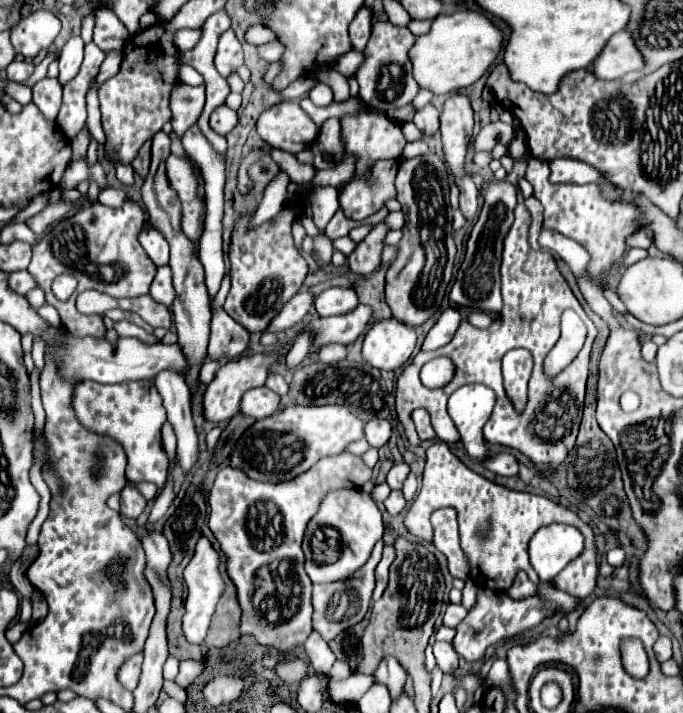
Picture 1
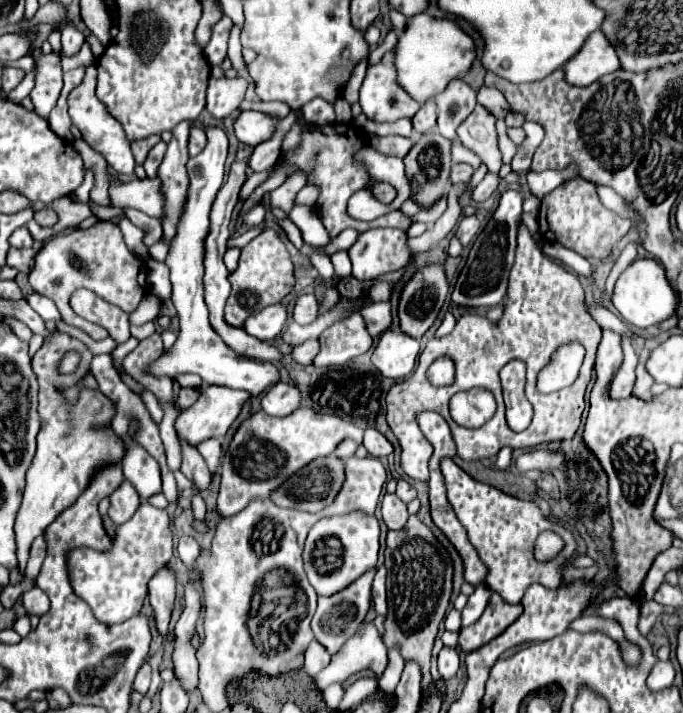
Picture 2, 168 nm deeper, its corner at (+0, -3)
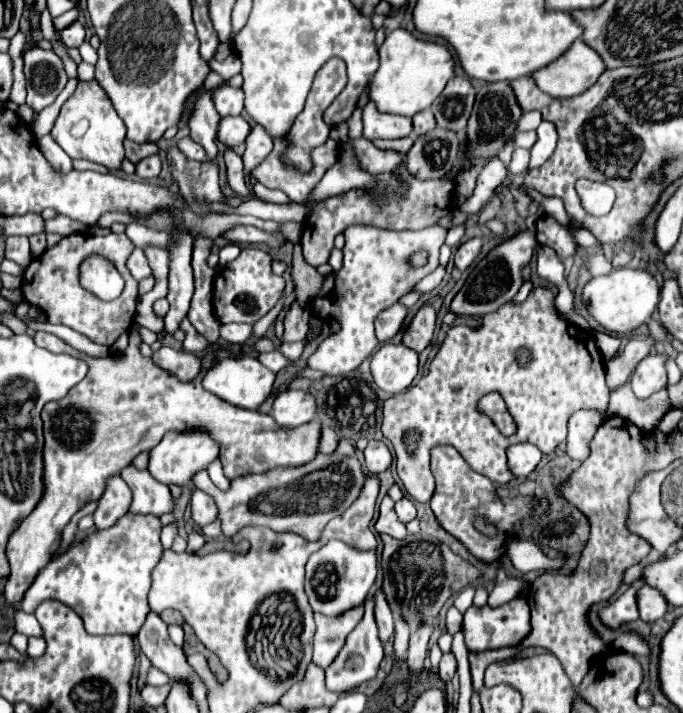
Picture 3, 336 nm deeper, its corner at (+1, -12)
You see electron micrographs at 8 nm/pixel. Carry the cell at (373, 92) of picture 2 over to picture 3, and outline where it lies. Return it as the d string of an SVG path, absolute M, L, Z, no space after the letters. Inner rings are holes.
M368 102L364 106L364 138L404 138L412 132L412 118L386 114L376 108L374 102Z

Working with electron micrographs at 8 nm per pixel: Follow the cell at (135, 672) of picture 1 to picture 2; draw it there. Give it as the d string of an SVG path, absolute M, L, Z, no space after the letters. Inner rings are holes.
M143 663L137 677L135 677L135 683L133 683L133 689L141 695L145 695L149 691L149 685L151 685L151 667L149 663Z

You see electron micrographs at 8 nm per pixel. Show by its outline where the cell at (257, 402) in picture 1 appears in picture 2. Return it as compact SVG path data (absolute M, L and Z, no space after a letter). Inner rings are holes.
M277 383L273 385L261 399L261 407L271 417L285 417L293 413L301 405L299 389L293 383Z

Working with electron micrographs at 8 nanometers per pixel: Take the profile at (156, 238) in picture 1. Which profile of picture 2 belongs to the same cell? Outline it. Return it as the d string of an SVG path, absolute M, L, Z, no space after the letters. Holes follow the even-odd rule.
M151 259L147 267L149 267L149 293L161 301L169 301L171 299L171 281L167 279L167 265Z

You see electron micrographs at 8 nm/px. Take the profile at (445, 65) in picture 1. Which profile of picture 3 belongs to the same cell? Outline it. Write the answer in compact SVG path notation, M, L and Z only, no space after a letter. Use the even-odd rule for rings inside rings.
M408 30L390 32L380 48L380 68L370 80L370 100L378 110L402 116L414 116L432 106L442 94L446 82L454 76L454 60L446 46L430 40L420 40Z

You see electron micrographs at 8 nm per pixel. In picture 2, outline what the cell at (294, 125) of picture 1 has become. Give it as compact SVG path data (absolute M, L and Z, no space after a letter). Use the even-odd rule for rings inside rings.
M241 111L233 123L233 129L235 129L235 137L241 143L255 147L261 141L267 141L275 133L275 125L277 125L275 119L265 113Z

